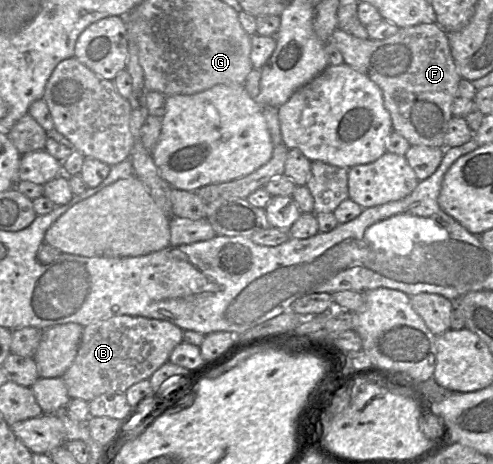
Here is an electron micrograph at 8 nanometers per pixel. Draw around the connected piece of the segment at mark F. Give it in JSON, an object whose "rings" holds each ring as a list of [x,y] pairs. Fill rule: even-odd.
{"rings":[[[433,21],[428,23],[421,23],[421,24],[410,26],[410,27],[399,28],[396,34],[382,40],[373,40],[369,38],[360,39],[342,30],[341,28],[336,28],[334,32],[332,33],[330,40],[328,42],[332,42],[335,44],[335,46],[338,48],[338,50],[342,54],[345,64],[348,64],[356,71],[367,76],[370,80],[372,80],[375,84],[377,84],[378,87],[381,89],[384,106],[391,116],[393,131],[403,136],[410,143],[411,146],[423,145],[423,146],[430,146],[430,147],[443,147],[444,136],[447,131],[447,126],[448,126],[449,120],[453,117],[452,115],[453,98],[457,91],[458,84],[460,80],[462,79],[462,77],[460,76],[458,72],[458,69],[456,68],[454,59],[452,57],[451,48],[450,48],[447,35],[448,33],[441,26],[439,26],[435,21]]]}

